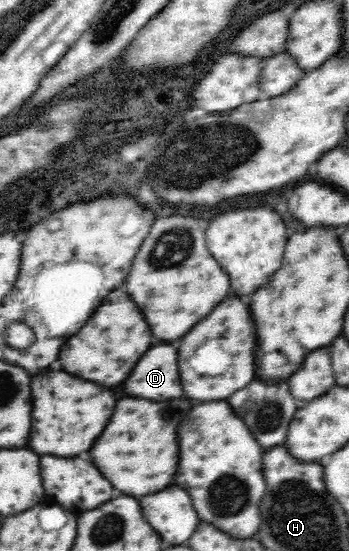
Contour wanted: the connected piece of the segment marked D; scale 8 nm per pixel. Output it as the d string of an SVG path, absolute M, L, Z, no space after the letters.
M160 345L148 349L124 381L124 397L150 399L154 403L182 397L176 369L176 349Z

